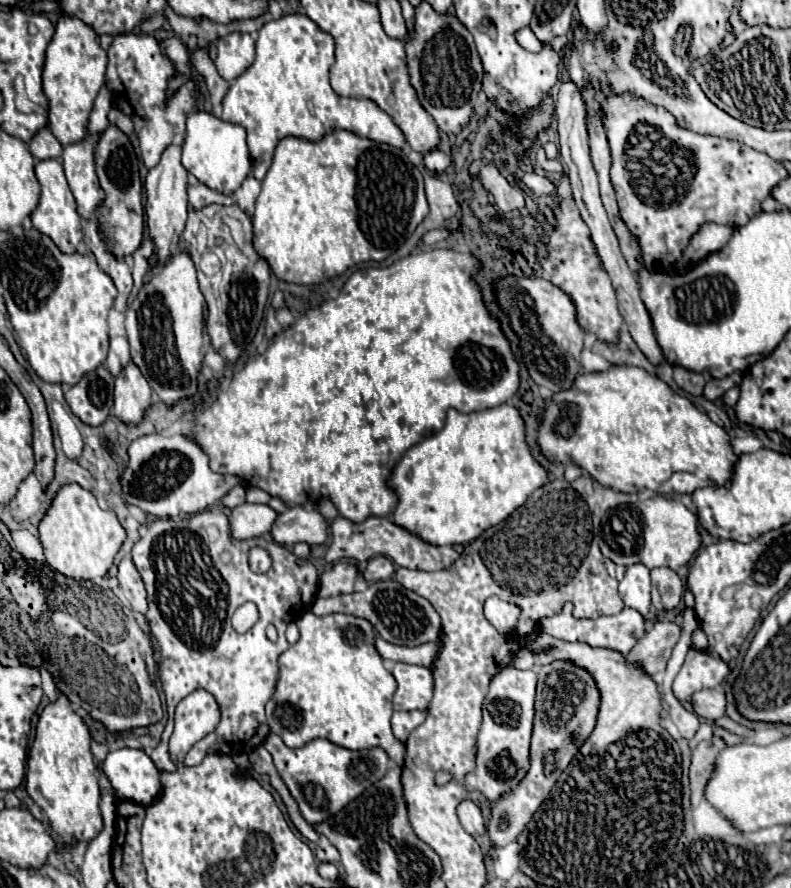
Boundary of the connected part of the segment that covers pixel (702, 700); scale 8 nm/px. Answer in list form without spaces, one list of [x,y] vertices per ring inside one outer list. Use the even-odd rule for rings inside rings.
[[[700,690],[692,698],[692,708],[706,720],[718,720],[726,714],[726,696],[722,690]]]

